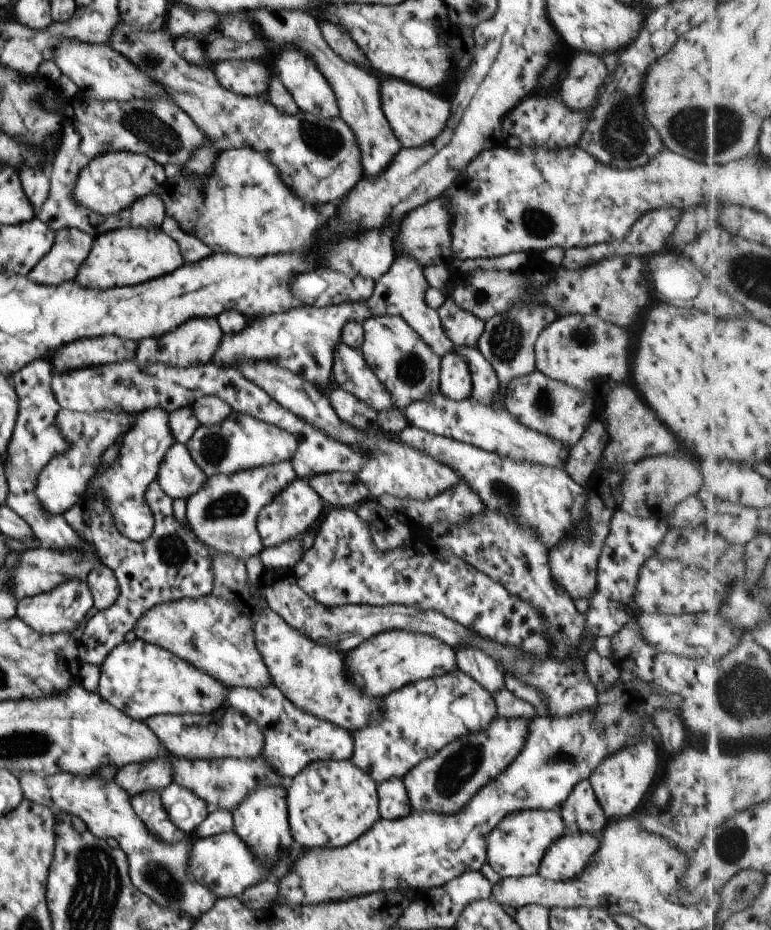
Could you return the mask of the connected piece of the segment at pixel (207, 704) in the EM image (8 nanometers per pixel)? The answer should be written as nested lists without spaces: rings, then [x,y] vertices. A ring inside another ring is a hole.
[[[135,639],[121,642],[101,664],[97,692],[134,720],[145,721],[156,715],[210,714],[224,707],[228,684],[216,680],[208,672],[188,664],[156,644]]]

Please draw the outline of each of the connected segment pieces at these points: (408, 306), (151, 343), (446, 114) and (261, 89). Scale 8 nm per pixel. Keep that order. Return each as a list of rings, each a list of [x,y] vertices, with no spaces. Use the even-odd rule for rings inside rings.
[[[398,254],[389,266],[388,272],[375,280],[374,292],[365,303],[370,310],[370,317],[378,315],[401,316],[430,346],[432,352],[442,357],[447,352],[454,350],[454,346],[442,326],[438,311],[430,308],[424,301],[429,284],[424,278],[423,268],[414,258],[408,258],[406,254]]]
[[[192,318],[184,322],[180,328],[164,334],[160,338],[160,346],[156,348],[156,338],[146,338],[138,342],[135,357],[136,364],[170,364],[174,368],[188,368],[208,364],[216,354],[223,332],[220,330],[217,318]]]
[[[379,77],[381,105],[385,117],[388,119],[388,124],[394,132],[394,136],[400,141],[401,147],[406,148],[420,148],[432,140],[436,140],[440,136],[440,130],[446,128],[448,124],[448,118],[450,118],[451,103],[448,104],[446,100],[438,98],[438,94],[430,92],[430,90],[424,90],[416,85],[401,81],[390,77]]]
[[[225,60],[212,65],[218,82],[238,96],[264,96],[273,72],[258,60]]]

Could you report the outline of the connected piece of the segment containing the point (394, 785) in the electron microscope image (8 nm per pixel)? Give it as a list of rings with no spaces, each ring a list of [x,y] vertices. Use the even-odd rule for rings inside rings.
[[[390,779],[377,785],[379,812],[382,819],[398,820],[411,813],[410,799],[403,780]]]

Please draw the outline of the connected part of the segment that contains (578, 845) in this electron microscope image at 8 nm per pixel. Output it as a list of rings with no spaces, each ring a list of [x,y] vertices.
[[[565,832],[544,854],[539,875],[555,883],[578,878],[599,846],[600,835]]]

